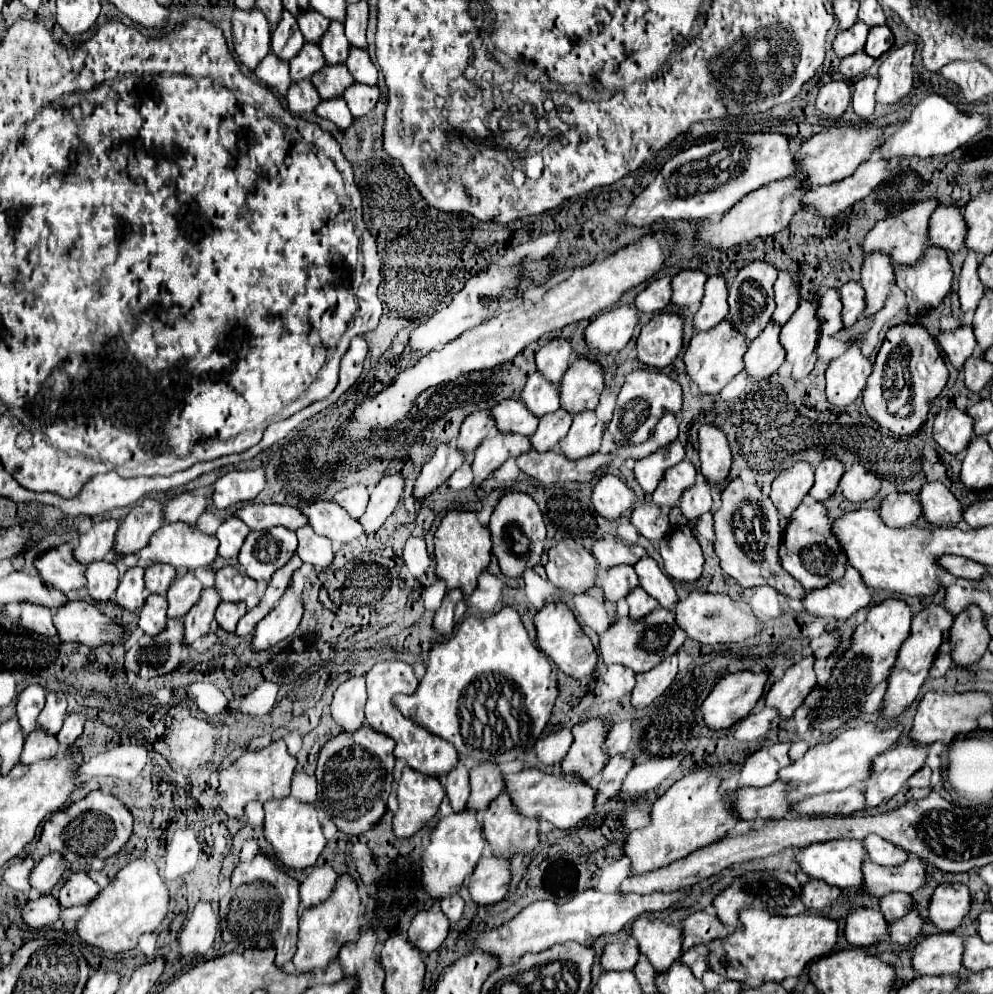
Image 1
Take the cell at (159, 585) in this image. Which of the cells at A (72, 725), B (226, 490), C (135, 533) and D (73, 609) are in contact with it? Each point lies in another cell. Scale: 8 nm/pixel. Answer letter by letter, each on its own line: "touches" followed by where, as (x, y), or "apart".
A: apart
B: apart
C: apart
D: apart

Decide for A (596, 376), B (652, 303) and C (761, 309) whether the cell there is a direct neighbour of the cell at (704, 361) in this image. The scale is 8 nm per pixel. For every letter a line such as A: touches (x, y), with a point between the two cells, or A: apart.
A: apart
B: apart
C: touches (737, 331)

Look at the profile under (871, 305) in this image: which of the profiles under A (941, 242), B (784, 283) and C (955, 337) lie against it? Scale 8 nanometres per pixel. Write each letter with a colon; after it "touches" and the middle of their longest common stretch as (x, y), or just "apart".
A: apart
B: apart
C: apart

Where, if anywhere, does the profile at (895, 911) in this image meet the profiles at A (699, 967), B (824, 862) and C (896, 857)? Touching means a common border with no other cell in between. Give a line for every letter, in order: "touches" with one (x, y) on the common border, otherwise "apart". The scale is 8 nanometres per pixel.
A: apart
B: apart
C: apart

